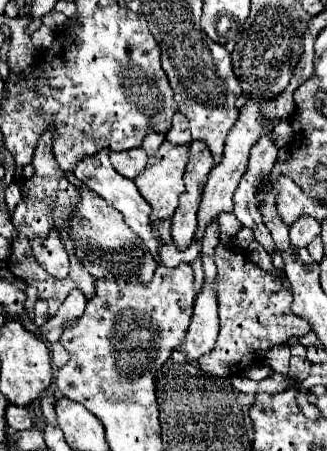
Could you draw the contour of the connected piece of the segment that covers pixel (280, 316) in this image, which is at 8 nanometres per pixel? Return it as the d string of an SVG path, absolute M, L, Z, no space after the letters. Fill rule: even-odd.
M221 243L215 253L217 263L217 299L219 299L219 337L213 351L197 359L199 367L215 377L227 377L245 371L263 359L273 345L287 343L289 337L309 333L309 323L291 313L293 295L271 273L257 267L247 255L237 253L233 245Z

